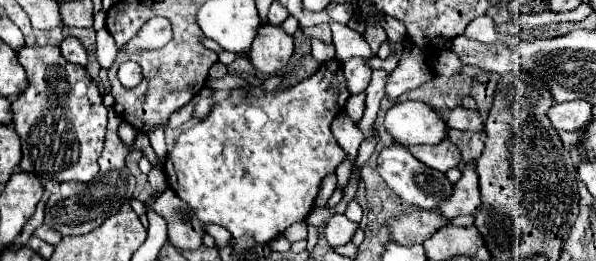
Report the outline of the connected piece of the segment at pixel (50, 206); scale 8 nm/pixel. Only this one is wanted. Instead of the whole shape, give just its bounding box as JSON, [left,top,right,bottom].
[45,109,133,234]

